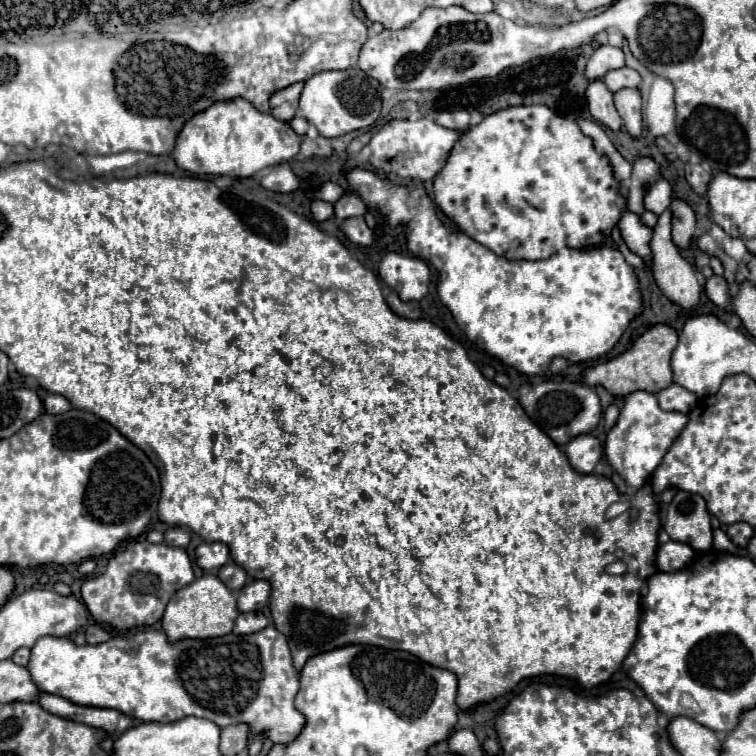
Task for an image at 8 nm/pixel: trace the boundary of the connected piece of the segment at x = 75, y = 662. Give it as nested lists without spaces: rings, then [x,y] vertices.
[[[273,625],[253,635],[225,635],[217,639],[183,639],[169,643],[163,631],[143,629],[133,635],[117,635],[101,645],[75,645],[67,637],[41,637],[31,649],[27,665],[35,685],[43,693],[59,695],[75,705],[117,709],[137,721],[175,723],[183,717],[203,717],[217,727],[247,723],[253,735],[263,733],[273,743],[287,743],[303,729],[305,717],[293,707],[295,693],[299,691],[297,671],[291,663],[291,651],[285,635]]]

